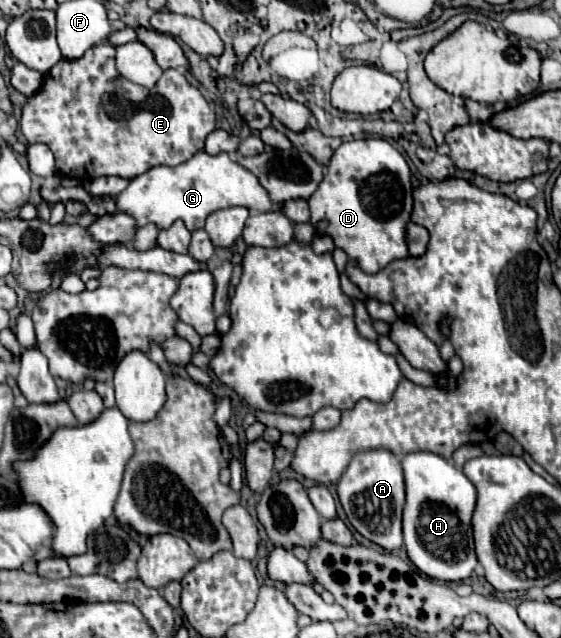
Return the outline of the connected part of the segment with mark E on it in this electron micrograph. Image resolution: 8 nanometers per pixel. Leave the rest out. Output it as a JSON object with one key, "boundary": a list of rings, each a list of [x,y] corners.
{"boundary":[[[97,44],[81,56],[81,60],[61,60],[45,74],[43,86],[27,98],[20,119],[20,129],[29,144],[41,142],[55,154],[55,170],[67,178],[81,182],[99,176],[135,178],[153,166],[177,166],[203,150],[205,136],[215,130],[215,112],[203,94],[187,82],[183,72],[165,70],[161,80],[151,88],[143,88],[125,80],[115,68],[115,46]]]}

